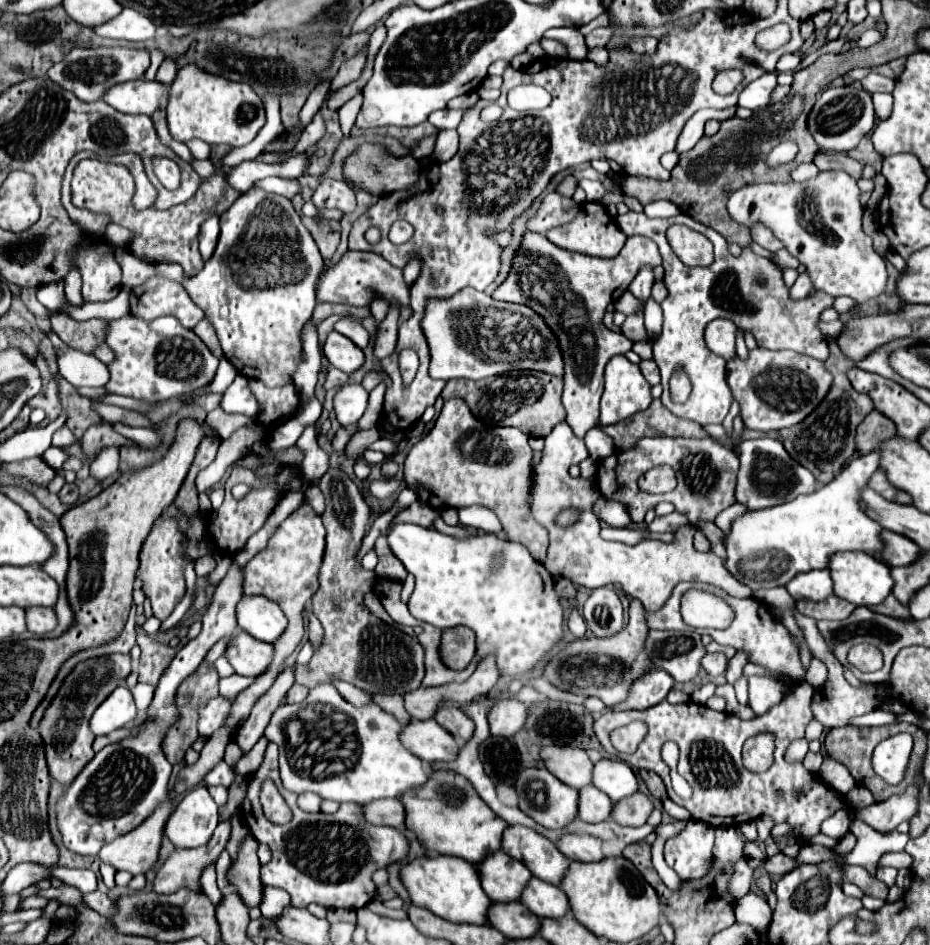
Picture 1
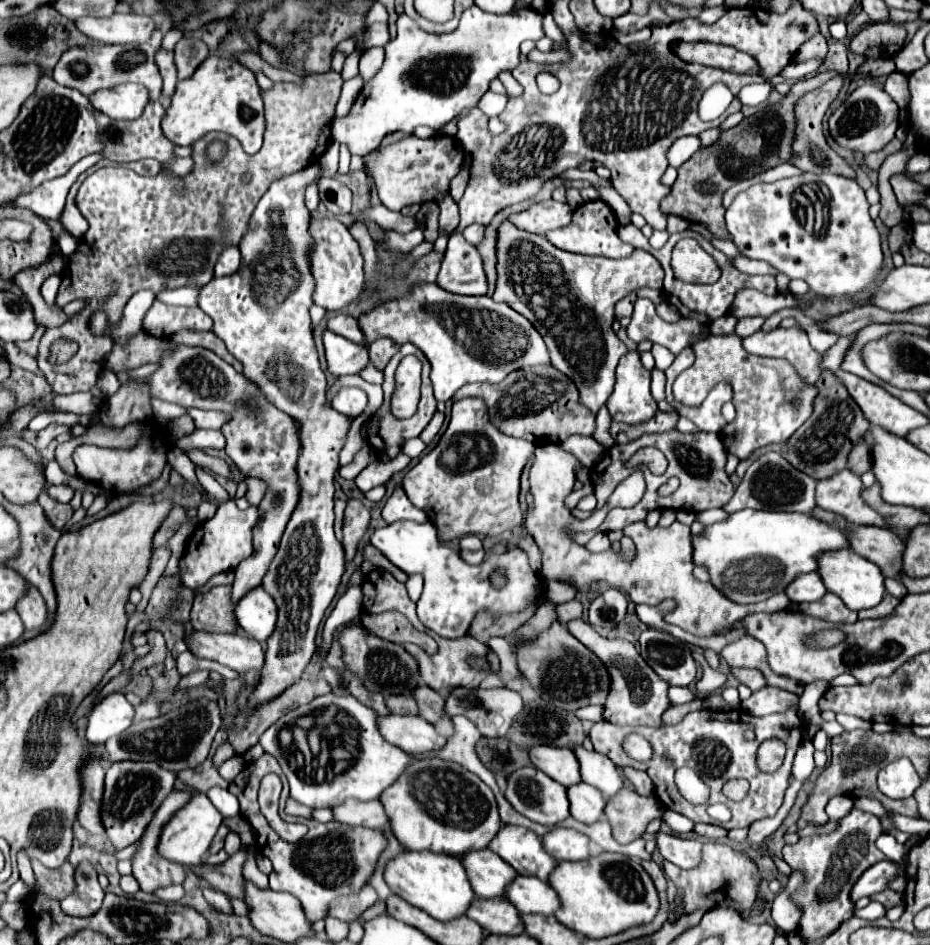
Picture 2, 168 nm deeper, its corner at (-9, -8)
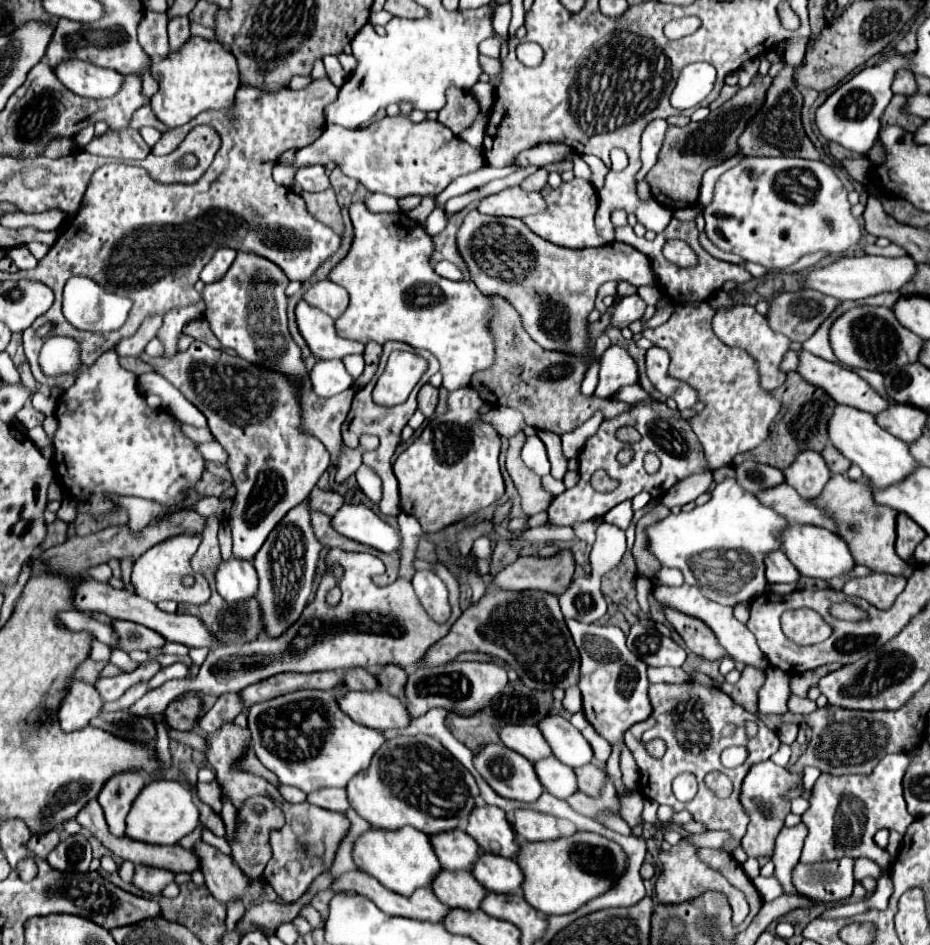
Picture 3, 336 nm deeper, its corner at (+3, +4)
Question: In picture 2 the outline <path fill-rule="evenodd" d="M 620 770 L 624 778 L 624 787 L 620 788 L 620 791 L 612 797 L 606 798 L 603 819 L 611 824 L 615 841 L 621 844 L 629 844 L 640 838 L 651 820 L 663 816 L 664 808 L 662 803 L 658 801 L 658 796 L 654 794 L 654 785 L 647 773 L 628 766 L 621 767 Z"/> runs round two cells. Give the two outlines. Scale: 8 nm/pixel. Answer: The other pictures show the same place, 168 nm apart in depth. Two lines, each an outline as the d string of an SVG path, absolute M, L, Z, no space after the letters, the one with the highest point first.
M628 766L621 767L620 770L624 780L631 783L635 792L638 792L639 795L643 797L651 797L655 795L653 782L647 773Z
M624 780L624 787L606 798L603 819L611 824L615 841L629 844L640 838L651 820L662 817L663 810L658 796L643 797L635 792L631 783Z

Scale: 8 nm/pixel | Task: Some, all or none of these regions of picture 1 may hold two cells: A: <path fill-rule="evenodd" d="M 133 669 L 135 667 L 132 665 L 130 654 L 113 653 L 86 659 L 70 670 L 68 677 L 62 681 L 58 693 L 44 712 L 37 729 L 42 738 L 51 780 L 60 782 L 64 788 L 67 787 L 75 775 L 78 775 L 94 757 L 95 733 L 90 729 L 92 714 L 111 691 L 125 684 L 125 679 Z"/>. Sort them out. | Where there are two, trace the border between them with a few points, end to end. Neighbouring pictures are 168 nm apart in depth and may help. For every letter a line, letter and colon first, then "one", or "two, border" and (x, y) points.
A: one

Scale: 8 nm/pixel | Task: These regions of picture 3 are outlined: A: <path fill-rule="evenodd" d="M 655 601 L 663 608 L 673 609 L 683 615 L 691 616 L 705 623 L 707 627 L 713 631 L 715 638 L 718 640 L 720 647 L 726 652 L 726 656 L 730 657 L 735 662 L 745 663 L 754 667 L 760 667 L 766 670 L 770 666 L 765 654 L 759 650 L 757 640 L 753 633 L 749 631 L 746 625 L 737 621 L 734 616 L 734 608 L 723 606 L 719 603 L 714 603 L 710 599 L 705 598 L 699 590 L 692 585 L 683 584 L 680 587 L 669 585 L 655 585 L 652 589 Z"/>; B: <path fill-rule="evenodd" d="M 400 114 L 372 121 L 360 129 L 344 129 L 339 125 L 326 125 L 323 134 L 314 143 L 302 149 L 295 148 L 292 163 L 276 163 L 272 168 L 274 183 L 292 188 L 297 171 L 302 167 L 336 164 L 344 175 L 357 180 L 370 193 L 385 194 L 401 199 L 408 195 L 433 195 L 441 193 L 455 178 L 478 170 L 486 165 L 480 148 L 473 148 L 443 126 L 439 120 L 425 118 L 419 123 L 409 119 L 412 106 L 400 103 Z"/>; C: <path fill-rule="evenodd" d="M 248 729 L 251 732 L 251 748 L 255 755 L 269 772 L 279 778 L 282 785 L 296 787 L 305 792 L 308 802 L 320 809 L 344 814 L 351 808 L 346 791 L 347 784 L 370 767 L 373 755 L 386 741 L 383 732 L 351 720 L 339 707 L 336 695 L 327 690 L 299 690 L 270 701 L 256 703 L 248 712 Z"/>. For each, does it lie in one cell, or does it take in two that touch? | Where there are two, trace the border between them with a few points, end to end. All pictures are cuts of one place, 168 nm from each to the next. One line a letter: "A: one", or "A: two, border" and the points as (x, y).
A: one
B: one
C: two, border (345, 788), (324, 787), (314, 790), (307, 795)

